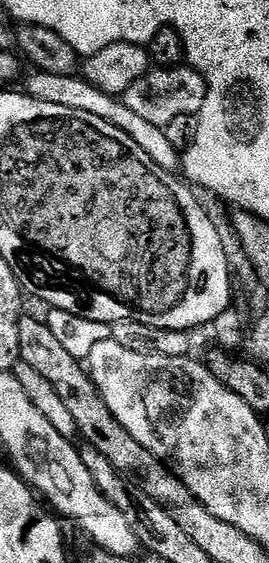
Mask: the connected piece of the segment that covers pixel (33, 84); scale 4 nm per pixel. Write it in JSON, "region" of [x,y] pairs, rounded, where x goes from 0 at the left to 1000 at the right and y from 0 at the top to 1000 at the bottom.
{"region":[[[145,126],[123,128],[115,133],[123,137],[108,140],[104,153],[97,153],[104,171],[141,176],[156,183],[204,183],[216,190],[320,197],[320,204],[364,204],[364,211],[394,211],[394,218],[439,226],[439,233],[468,233],[468,240],[483,240],[498,247],[498,254],[513,254],[513,261],[528,261],[528,268],[543,268],[543,275],[558,275],[558,282],[572,282],[572,290],[587,290],[587,297],[643,304],[673,298],[673,266],[654,265],[647,254],[632,254],[606,227],[558,218],[546,211],[528,211],[509,199],[483,197],[483,190],[468,190],[442,171],[394,162],[364,162],[364,155],[349,155],[297,133],[186,133]]]}

